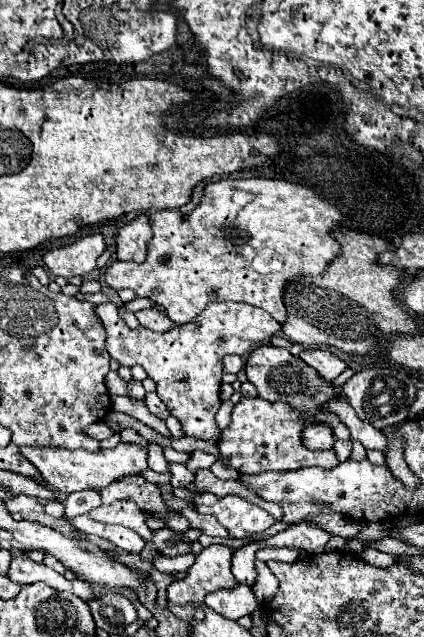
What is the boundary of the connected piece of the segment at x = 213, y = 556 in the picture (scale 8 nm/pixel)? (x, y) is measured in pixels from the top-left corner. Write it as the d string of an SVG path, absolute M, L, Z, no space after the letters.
M211 544L207 546L197 558L195 564L189 568L187 576L179 582L173 582L171 586L167 586L167 600L179 606L191 604L193 606L193 618L195 620L203 620L203 606L205 606L205 596L217 590L233 590L237 580L231 574L231 556L233 550L229 546L223 544Z

